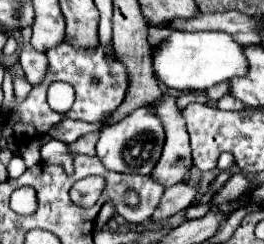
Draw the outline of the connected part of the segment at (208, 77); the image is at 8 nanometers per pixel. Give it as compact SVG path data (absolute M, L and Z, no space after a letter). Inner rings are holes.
M171 32L171 36L153 50L151 66L159 82L181 92L205 90L247 72L247 60L241 52L241 44L237 44L225 32Z

